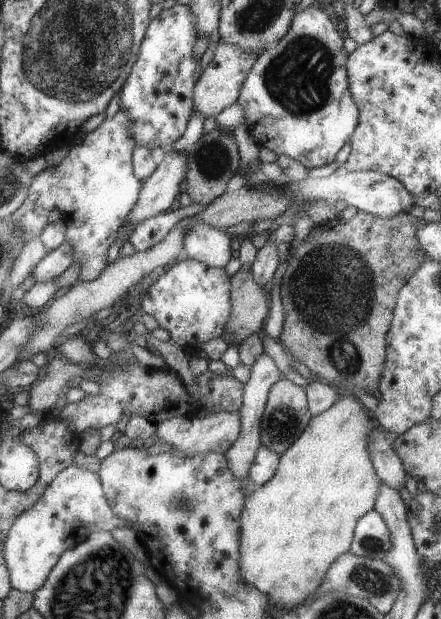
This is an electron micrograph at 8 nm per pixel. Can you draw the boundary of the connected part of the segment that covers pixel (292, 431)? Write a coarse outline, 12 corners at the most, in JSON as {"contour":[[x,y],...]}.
{"contour":[[279,379],[259,422],[260,445],[283,454],[305,430],[306,390]]}

